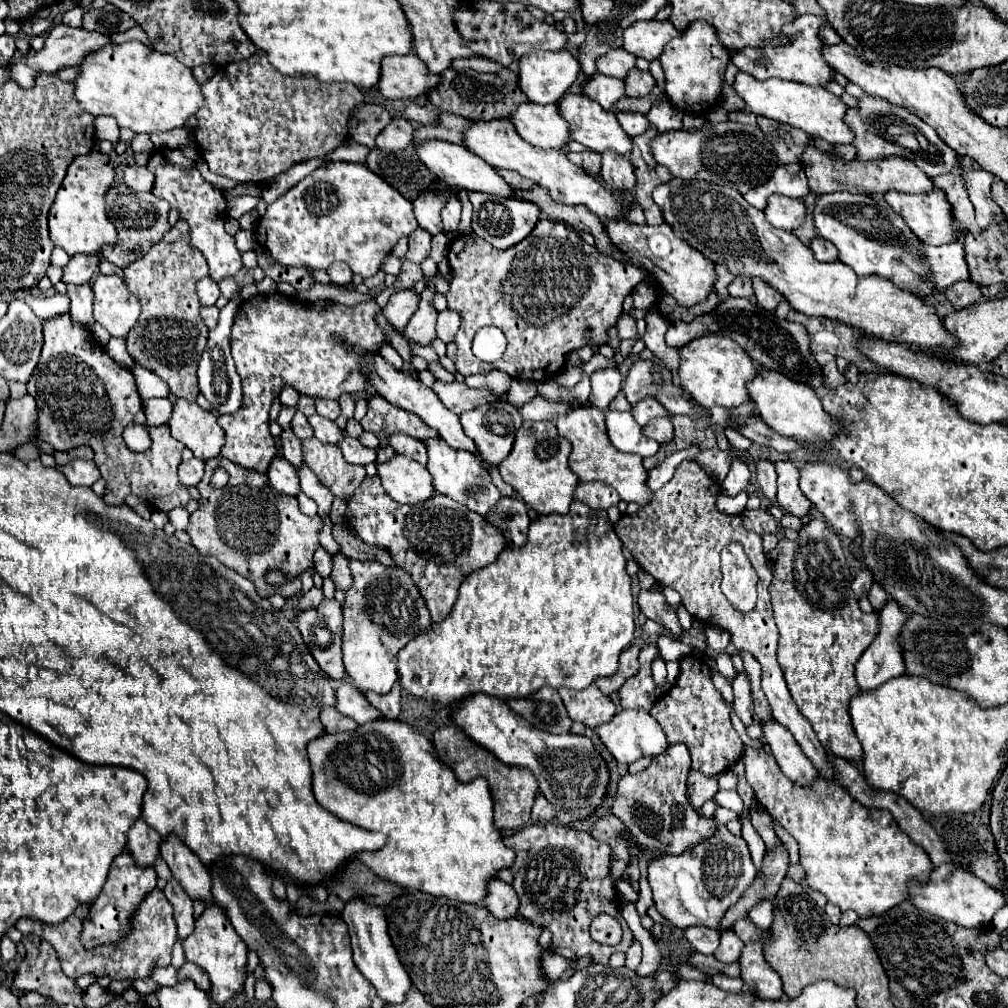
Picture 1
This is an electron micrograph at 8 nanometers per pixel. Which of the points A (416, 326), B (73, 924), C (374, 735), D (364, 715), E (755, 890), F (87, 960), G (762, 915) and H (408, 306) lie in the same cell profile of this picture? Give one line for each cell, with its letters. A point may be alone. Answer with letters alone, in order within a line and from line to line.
A
B F
C
D
E
G
H

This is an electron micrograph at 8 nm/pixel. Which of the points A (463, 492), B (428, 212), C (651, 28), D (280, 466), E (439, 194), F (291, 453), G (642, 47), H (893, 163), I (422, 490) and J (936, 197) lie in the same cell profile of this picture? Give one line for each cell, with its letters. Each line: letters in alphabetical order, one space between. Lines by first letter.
A
B E
C G
D
F
H
I
J

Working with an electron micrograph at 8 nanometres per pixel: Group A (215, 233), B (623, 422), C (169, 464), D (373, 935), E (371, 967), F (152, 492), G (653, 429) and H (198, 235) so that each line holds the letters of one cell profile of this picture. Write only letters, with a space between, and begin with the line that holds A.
A H
B
C F
D E
G

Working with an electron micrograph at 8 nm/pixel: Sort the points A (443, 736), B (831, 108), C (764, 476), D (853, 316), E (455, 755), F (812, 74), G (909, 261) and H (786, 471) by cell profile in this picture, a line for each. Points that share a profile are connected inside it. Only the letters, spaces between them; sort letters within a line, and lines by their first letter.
A E
B
C
D
F
G
H

